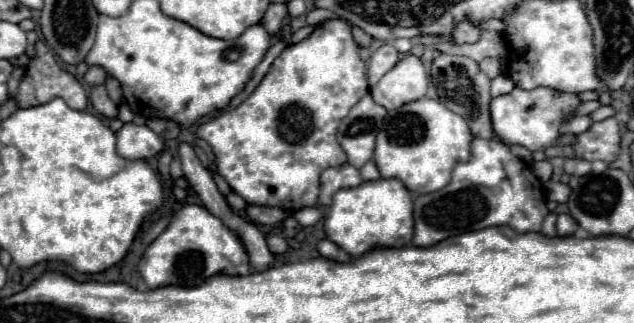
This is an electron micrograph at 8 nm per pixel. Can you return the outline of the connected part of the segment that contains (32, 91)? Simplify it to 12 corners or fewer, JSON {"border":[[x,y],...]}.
{"border":[[42,41],[18,87],[20,107],[62,97],[86,109],[80,81],[56,63]]}

